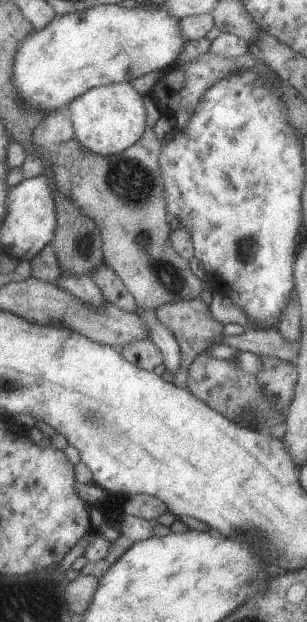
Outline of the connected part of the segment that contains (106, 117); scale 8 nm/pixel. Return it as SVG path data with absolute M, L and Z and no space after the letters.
M126 82L97 87L73 99L66 109L71 114L76 139L90 151L103 156L119 154L135 146L148 129L143 96Z

